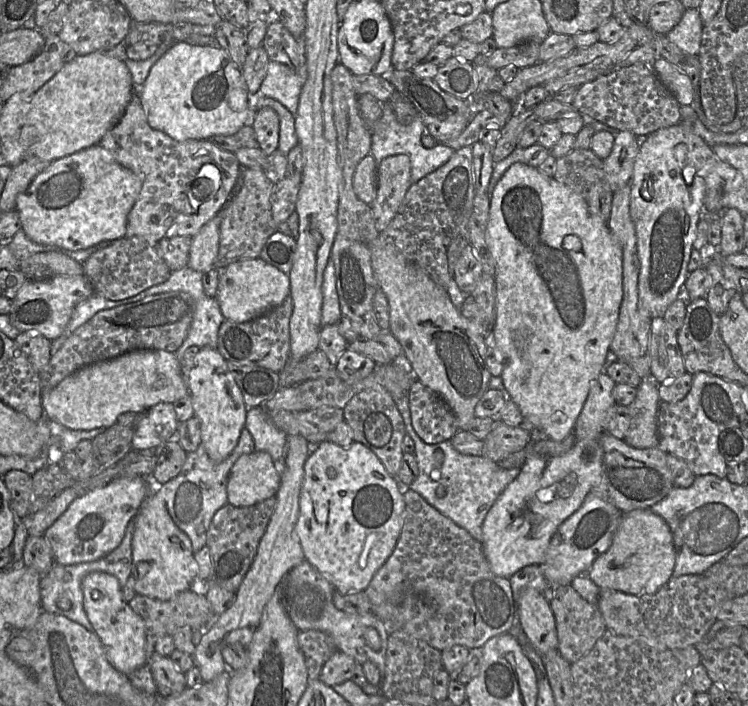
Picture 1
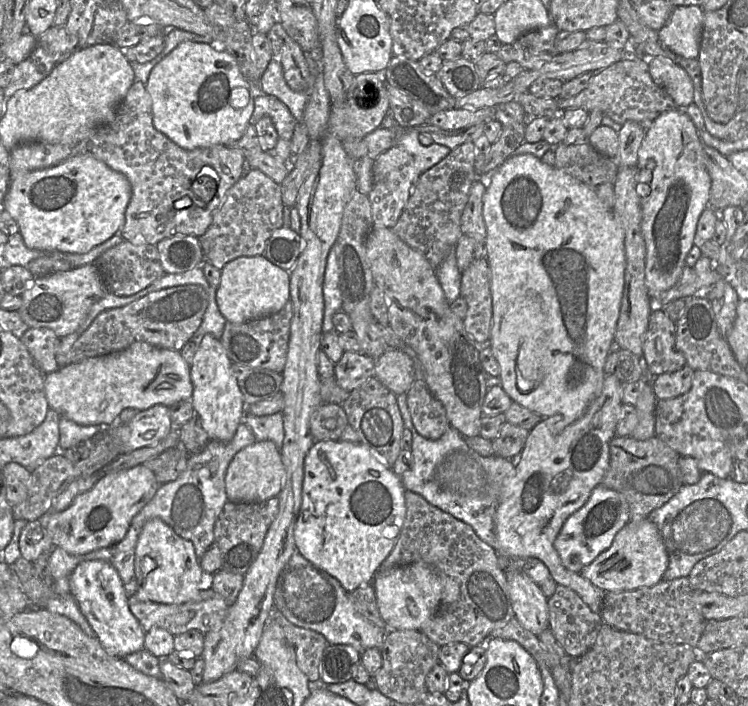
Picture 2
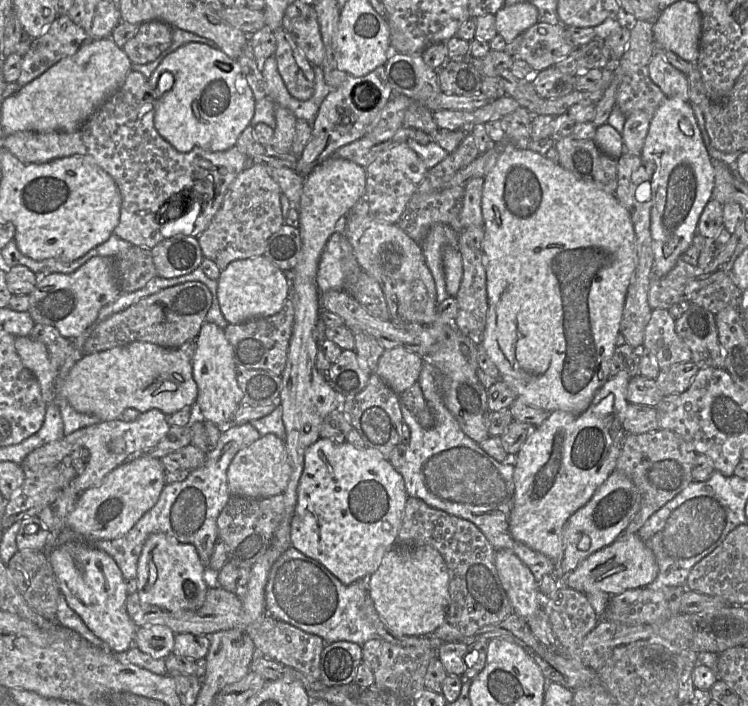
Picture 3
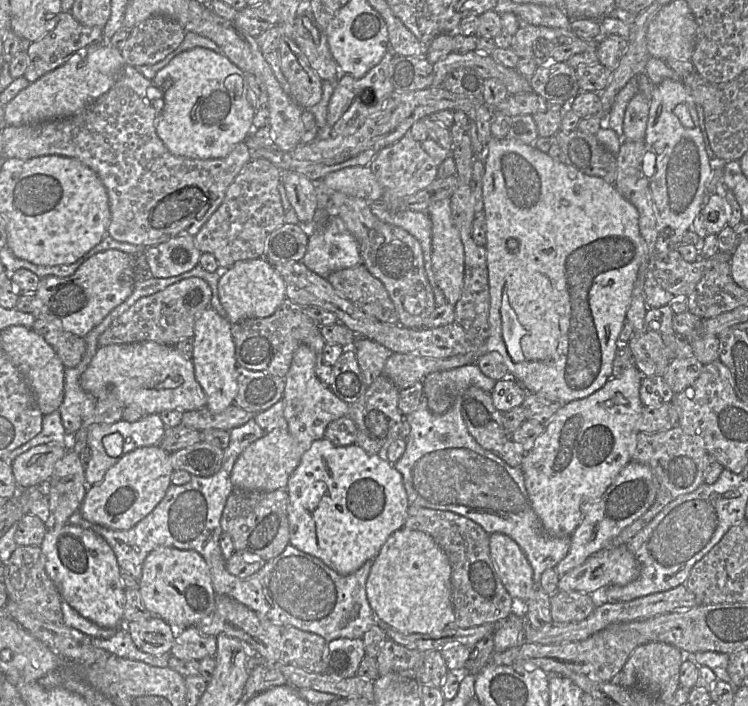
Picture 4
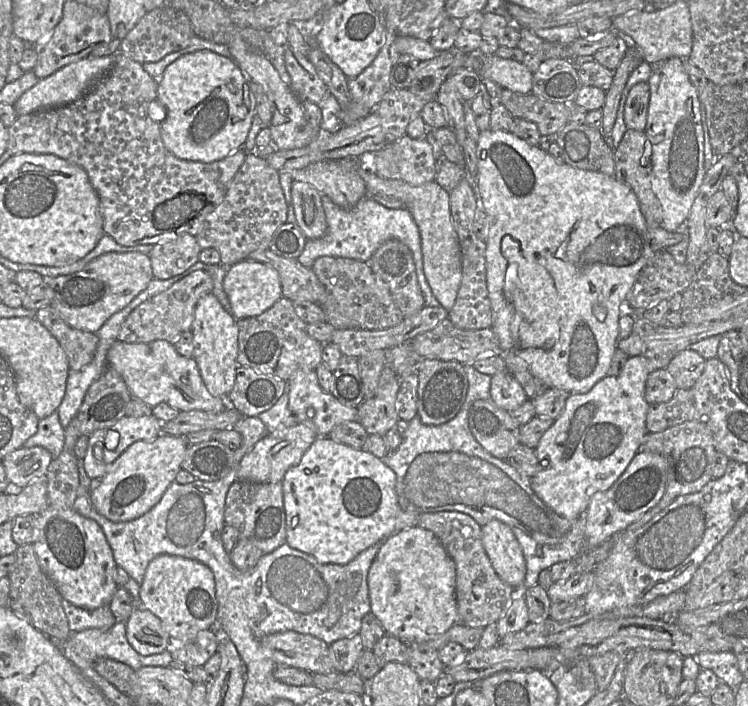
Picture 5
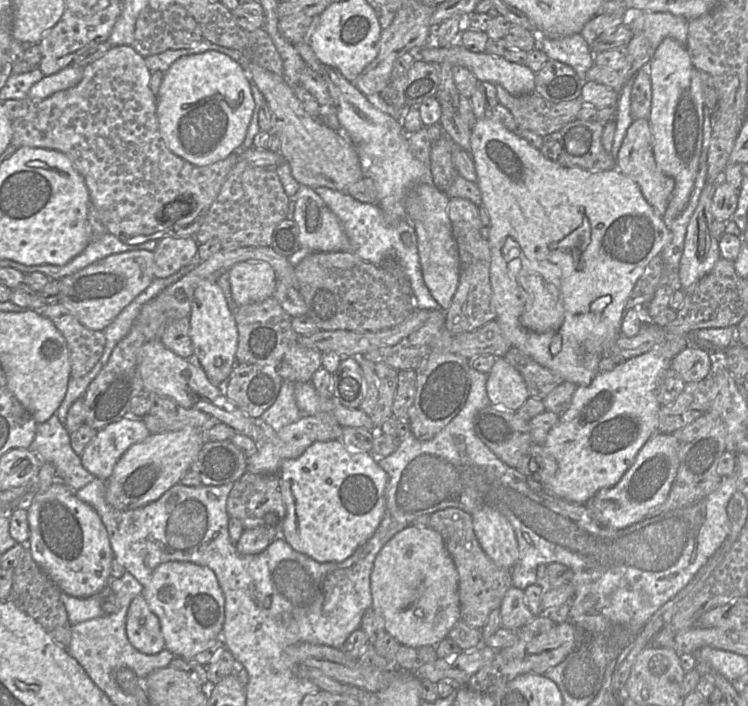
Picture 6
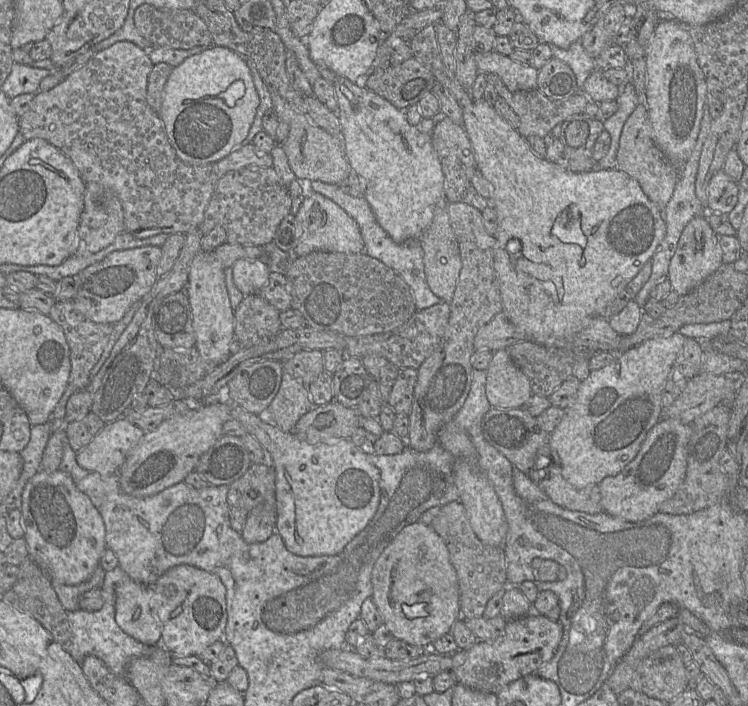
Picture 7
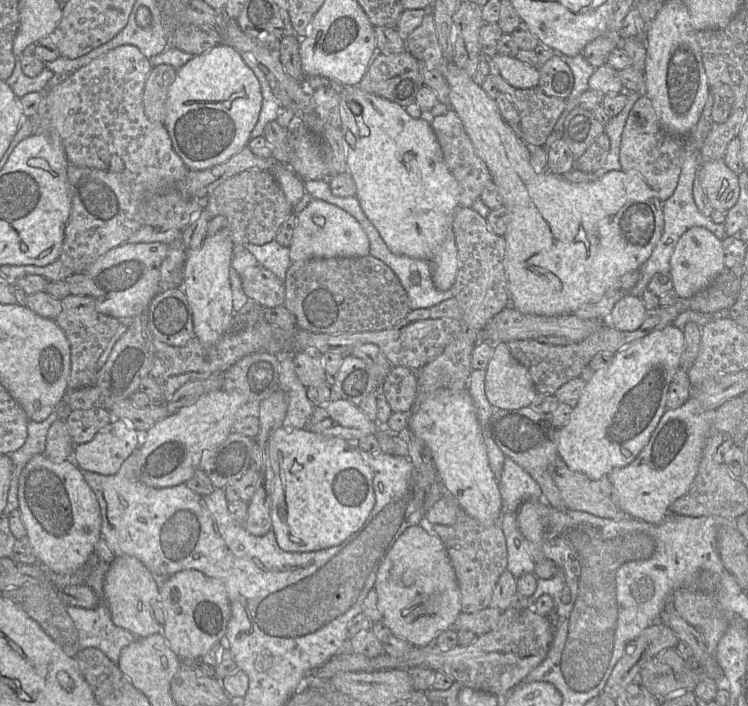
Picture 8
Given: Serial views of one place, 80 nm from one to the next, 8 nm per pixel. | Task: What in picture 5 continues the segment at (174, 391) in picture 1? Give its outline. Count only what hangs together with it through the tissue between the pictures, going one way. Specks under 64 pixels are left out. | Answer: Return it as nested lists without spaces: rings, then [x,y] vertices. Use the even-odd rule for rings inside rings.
[[[165,340],[149,343],[116,341],[108,351],[107,368],[115,370],[123,378],[133,399],[140,399],[152,408],[162,402],[179,411],[204,410],[220,413],[232,407],[227,399],[213,396],[208,391],[193,357],[183,357],[173,344]]]

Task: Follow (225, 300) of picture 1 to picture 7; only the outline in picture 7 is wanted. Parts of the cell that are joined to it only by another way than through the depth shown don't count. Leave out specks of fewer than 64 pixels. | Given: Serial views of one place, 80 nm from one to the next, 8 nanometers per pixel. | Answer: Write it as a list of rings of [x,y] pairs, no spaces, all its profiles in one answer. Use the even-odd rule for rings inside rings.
[[[239,259],[232,266],[233,281],[245,297],[257,294],[267,284],[270,273],[264,260]]]

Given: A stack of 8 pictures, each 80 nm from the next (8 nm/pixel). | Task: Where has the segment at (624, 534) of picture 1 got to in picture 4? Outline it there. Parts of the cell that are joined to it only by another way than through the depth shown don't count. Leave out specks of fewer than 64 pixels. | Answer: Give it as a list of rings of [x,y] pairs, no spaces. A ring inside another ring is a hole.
[[[626,545],[615,548],[605,548],[587,558],[581,566],[560,576],[558,591],[581,592],[590,595],[600,588],[625,586],[636,580],[639,574],[639,563]]]

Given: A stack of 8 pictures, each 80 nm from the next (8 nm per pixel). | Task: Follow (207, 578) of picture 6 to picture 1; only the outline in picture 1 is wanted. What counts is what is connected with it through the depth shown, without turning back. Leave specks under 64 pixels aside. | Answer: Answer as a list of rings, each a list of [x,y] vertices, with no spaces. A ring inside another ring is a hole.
[[[151,493],[134,517],[134,525],[132,576],[136,594],[165,601],[190,590],[198,574],[192,543],[176,526],[163,500]]]

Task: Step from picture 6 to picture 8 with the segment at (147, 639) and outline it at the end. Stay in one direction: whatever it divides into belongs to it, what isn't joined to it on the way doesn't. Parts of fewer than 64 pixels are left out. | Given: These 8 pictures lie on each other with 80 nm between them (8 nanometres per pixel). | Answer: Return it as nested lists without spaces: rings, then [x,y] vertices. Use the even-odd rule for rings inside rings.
[[[117,556],[109,565],[104,578],[103,591],[114,625],[131,632],[137,638],[160,633],[162,626],[156,621],[153,613],[153,604],[158,600],[159,587],[151,572],[133,556]]]

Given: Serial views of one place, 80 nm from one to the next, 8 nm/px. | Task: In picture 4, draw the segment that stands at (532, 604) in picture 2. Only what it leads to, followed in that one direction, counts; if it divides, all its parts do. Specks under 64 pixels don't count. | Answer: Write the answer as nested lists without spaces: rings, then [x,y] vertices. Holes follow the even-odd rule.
[[[502,533],[489,535],[489,549],[496,572],[510,596],[515,600],[526,602],[533,590],[539,588],[533,581],[533,569],[519,545]]]

